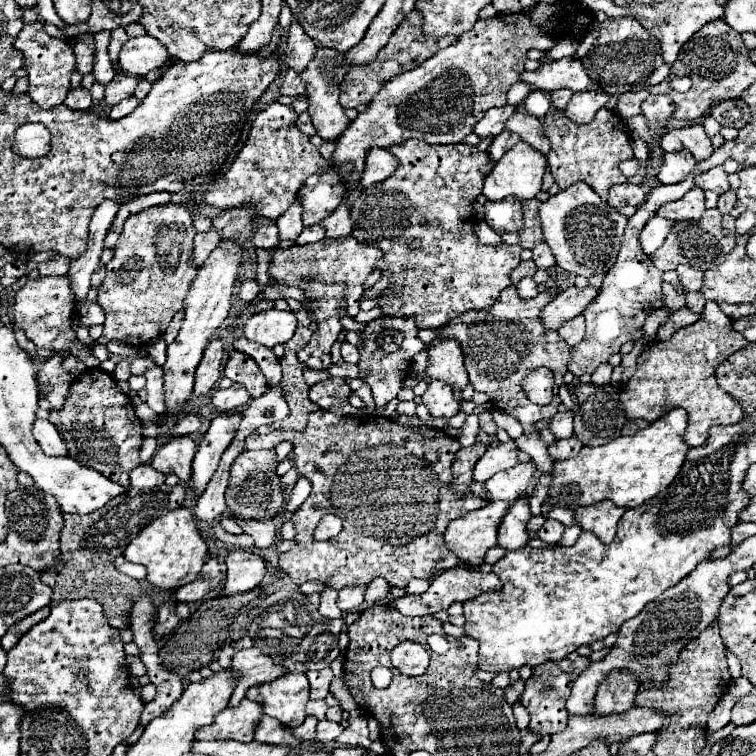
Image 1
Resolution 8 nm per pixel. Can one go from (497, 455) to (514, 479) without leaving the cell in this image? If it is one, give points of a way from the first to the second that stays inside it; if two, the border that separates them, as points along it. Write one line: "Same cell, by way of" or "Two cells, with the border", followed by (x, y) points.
Two cells, with the border (484, 484), (486, 484), (486, 481), (490, 479), (490, 477), (497, 475), (501, 470), (510, 470), (512, 467), (515, 467), (519, 462)

